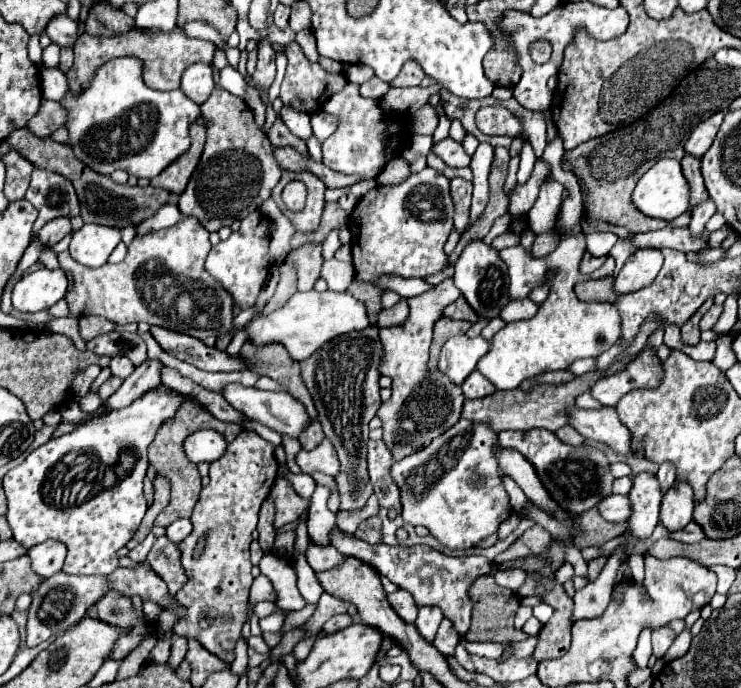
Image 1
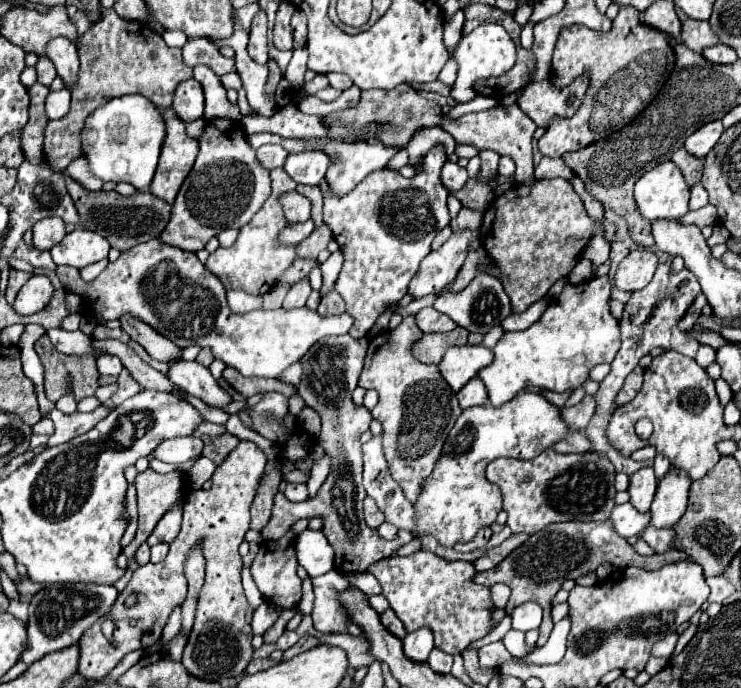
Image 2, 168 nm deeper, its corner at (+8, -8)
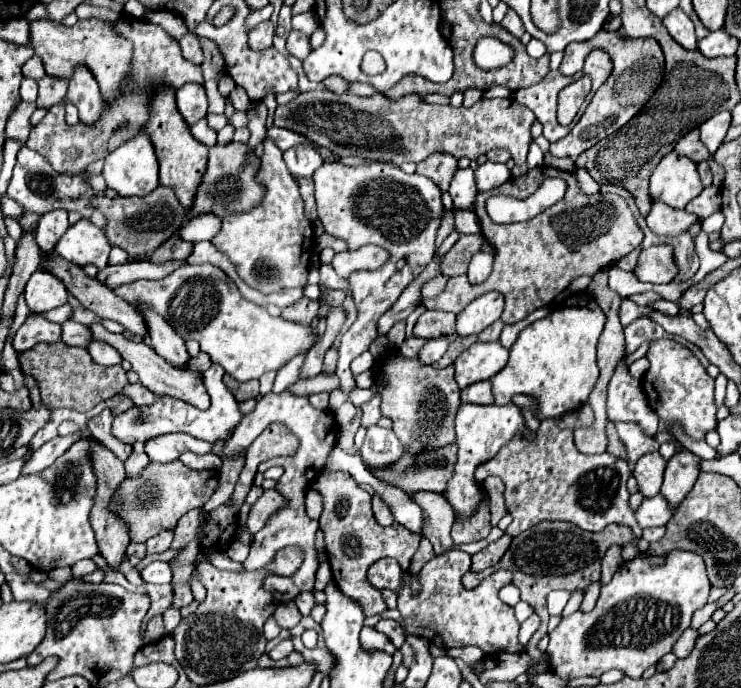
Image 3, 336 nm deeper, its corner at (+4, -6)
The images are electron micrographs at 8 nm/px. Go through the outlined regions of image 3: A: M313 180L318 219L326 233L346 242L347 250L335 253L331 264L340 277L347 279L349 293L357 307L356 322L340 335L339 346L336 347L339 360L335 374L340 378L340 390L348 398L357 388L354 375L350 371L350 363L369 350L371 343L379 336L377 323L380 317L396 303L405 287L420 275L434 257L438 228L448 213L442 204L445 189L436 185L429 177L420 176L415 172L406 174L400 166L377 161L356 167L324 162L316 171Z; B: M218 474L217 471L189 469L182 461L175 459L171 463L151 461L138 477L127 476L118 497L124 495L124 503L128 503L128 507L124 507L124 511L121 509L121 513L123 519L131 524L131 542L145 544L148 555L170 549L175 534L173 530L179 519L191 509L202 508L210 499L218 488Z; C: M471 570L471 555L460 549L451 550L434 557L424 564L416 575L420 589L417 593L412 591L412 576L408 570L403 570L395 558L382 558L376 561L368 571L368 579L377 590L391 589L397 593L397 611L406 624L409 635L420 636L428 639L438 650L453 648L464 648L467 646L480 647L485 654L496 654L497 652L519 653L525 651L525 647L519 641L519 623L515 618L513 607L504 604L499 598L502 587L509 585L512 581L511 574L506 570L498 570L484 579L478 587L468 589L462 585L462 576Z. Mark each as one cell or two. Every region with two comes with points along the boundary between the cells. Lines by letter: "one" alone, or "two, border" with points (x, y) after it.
A: two, border (347, 250), (375, 244), (388, 254), (387, 259), (375, 269), (356, 269), (347, 278)
B: two, border (172, 530), (161, 529), (145, 544)
C: one

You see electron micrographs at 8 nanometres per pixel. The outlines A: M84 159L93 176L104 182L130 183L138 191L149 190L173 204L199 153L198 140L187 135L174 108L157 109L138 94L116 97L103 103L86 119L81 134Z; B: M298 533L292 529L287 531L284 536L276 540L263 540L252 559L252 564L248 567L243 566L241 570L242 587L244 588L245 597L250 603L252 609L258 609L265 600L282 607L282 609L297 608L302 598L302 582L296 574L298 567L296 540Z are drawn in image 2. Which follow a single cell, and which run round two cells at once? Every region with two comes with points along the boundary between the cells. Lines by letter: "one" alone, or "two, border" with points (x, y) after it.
A: two, border (162, 110), (161, 117), (164, 123), (164, 135), (149, 189)
B: two, border (249, 567), (253, 582), (265, 599)

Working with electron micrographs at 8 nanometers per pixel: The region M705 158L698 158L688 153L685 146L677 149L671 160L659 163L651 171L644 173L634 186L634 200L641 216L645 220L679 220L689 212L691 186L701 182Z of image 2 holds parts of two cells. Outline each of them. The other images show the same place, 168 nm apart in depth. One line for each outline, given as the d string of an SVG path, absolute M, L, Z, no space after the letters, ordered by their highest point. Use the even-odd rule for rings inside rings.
M682 146L674 152L671 160L676 166L679 166L681 175L684 176L684 180L688 183L688 186L701 182L705 158L700 159L695 157L694 155L688 153L685 146Z
M672 160L644 173L634 186L634 200L645 220L679 220L689 212L691 186Z

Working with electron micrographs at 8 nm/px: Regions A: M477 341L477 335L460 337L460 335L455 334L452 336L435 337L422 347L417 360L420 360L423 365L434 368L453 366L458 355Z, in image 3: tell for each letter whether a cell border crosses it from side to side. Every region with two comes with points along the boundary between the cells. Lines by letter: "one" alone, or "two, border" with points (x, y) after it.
A: two, border (449, 336), (445, 350), (431, 365)

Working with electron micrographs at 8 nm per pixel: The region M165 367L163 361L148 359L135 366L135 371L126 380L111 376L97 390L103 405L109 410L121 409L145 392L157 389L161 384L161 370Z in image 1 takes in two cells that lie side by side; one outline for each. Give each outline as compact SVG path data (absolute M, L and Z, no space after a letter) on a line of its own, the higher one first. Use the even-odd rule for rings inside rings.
M148 359L135 366L132 375L123 380L118 391L103 402L103 405L109 410L121 409L140 398L145 392L157 389L161 384L161 370L165 367L167 367L165 363L158 359Z
M111 376L108 378L108 381L105 381L103 385L100 385L98 391L98 395L102 402L106 402L107 399L118 391L119 387L121 387L123 380L119 377Z

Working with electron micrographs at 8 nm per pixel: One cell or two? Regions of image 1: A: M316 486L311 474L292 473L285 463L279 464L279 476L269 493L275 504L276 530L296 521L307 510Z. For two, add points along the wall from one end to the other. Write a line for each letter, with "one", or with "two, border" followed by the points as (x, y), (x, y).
A: two, border (279, 476), (301, 498), (308, 502)

